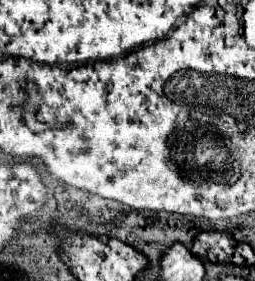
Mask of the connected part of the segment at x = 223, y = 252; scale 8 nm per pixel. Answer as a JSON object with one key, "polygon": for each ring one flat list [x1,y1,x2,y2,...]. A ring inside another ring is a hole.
{"polygon":[[202,232,196,236,192,252,204,260,210,262,234,262,236,244,230,246,230,236,228,234,218,234,218,232]]}

